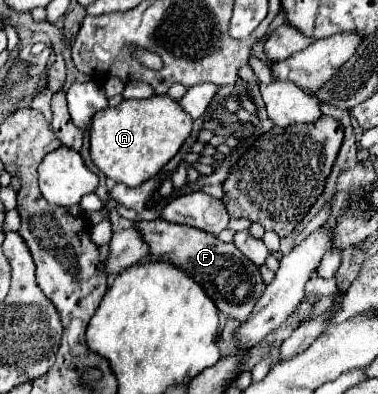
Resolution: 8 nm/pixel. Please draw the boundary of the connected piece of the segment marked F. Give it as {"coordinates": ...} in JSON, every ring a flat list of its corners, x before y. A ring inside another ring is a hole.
{"coordinates":[[162,219,138,221,134,225,150,247,150,261,168,261,176,267,180,265,180,269,188,273,206,291,206,295,214,301,220,313,238,321,246,321,246,317,252,313,252,307,258,301,258,295,264,293,264,285,258,267,246,261,246,257,238,253,234,243,222,243,218,237,202,233,200,229,194,229,190,225,168,223]]}

